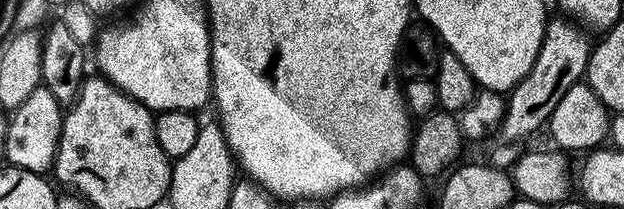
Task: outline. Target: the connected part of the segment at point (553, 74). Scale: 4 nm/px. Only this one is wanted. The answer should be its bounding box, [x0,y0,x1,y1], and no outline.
[499,17,594,145]

